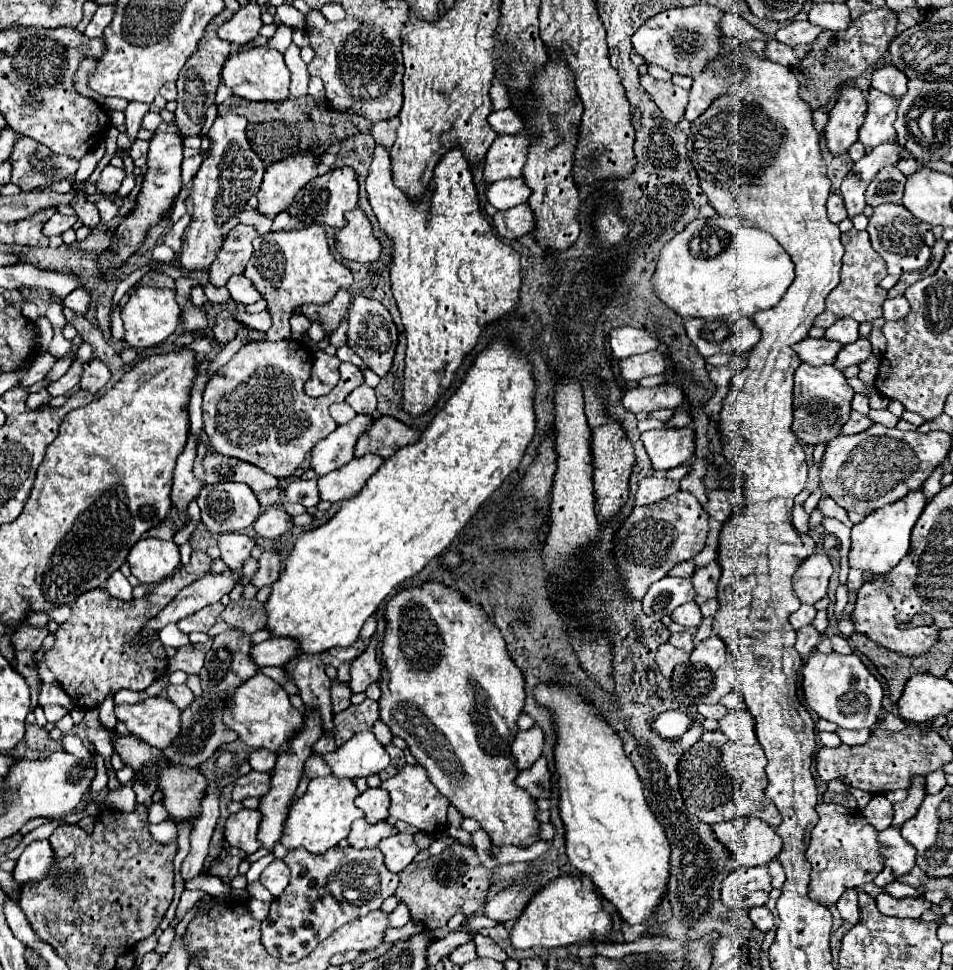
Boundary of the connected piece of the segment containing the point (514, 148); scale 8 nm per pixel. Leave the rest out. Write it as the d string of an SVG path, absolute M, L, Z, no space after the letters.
M497 135L485 157L485 181L495 183L499 179L521 177L527 155L525 135Z

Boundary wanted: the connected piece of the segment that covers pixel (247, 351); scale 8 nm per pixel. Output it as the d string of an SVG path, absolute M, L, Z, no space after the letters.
M285 339L285 341L255 341L243 345L233 359L223 365L207 383L203 393L203 421L205 421L205 433L215 449L215 453L221 453L225 457L235 457L241 461L247 461L251 465L261 467L263 471L279 477L289 479L307 459L309 449L317 445L317 441L323 441L329 433L337 429L337 423L329 415L329 407L333 403L345 401L345 397L359 385L365 383L363 373L353 363L343 363L339 367L341 379L337 387L323 397L309 397L305 393L305 381L309 381L313 369L313 349L307 343L301 343L297 339Z

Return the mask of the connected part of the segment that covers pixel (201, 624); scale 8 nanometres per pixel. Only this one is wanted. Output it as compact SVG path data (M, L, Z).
M219 601L219 603L213 603L213 605L209 605L209 607L205 607L205 609L199 609L197 613L193 613L193 615L189 615L189 617L185 617L185 619L181 619L179 623L177 623L177 627L183 631L183 633L193 633L193 631L203 631L203 633L207 633L209 631L209 627L217 621L217 617L219 617L219 613L225 609L225 605Z

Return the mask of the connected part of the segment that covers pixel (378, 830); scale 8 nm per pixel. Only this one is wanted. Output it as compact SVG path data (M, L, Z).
M357 819L353 823L353 829L347 839L349 839L351 847L363 849L363 847L377 847L381 839L391 837L395 833L399 833L399 829L393 823L389 823L387 819L379 821L379 823L369 823L365 819Z

